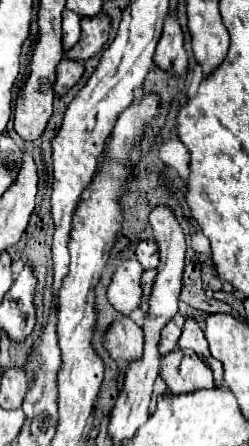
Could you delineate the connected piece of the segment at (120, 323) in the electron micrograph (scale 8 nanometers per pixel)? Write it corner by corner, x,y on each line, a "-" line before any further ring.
122,317
110,325
106,349
114,361
132,363
144,353
144,333
130,317

